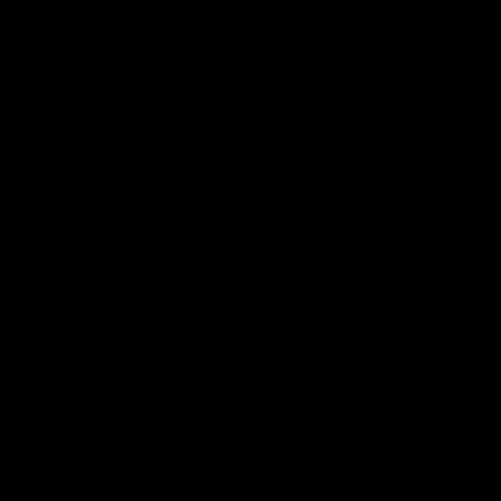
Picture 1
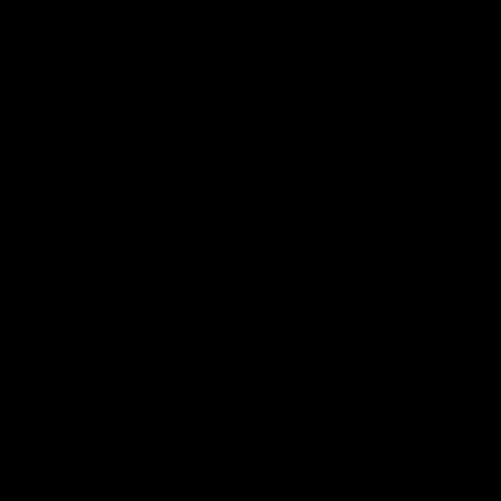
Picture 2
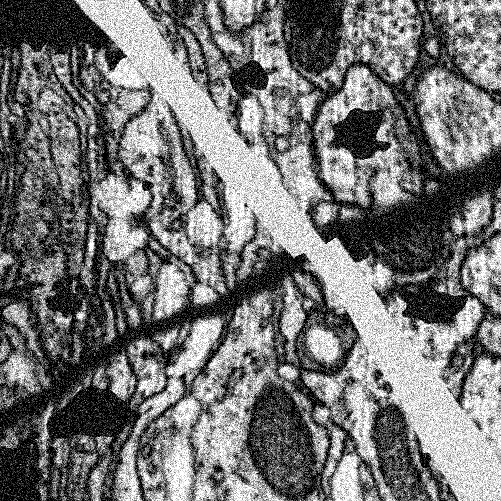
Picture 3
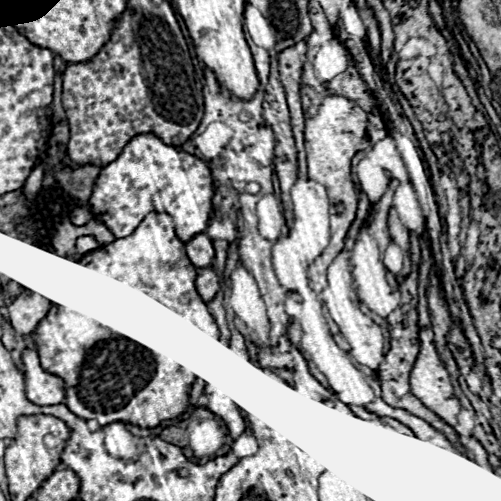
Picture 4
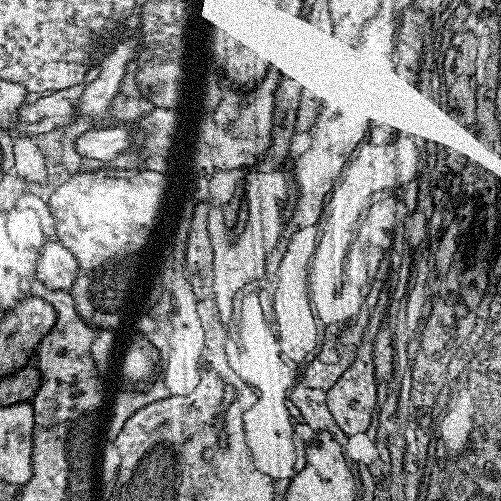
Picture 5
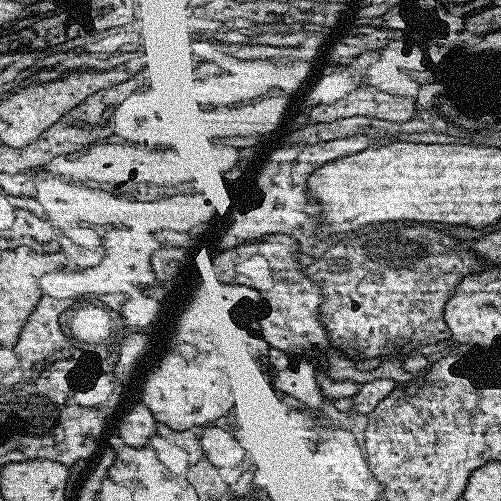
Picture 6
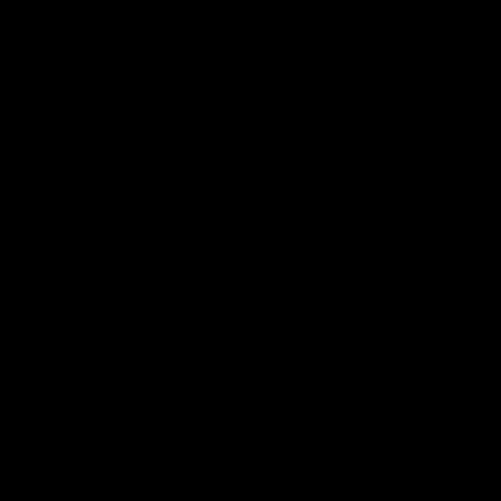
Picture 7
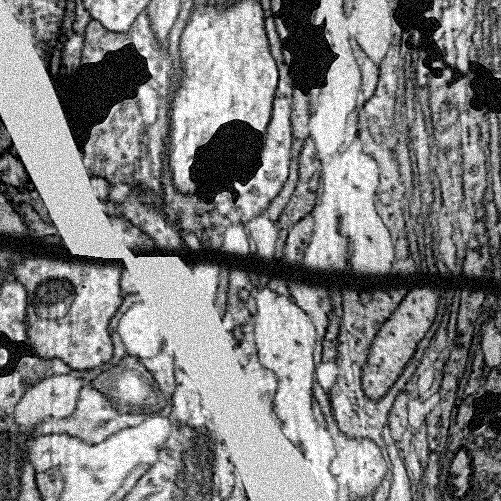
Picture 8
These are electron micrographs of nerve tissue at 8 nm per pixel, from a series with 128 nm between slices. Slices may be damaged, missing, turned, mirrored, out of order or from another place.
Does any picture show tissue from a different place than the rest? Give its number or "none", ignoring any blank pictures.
none

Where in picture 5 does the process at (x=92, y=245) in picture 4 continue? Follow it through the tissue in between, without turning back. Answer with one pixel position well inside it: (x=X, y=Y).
(x=100, y=146)

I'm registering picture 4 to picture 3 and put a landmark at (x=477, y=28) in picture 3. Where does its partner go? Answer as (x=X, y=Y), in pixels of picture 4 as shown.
(x=13, y=129)

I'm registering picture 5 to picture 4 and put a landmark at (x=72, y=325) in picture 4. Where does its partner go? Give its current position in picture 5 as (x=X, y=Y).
(x=101, y=206)

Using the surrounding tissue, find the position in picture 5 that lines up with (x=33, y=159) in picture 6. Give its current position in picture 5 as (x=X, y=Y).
(x=313, y=386)

